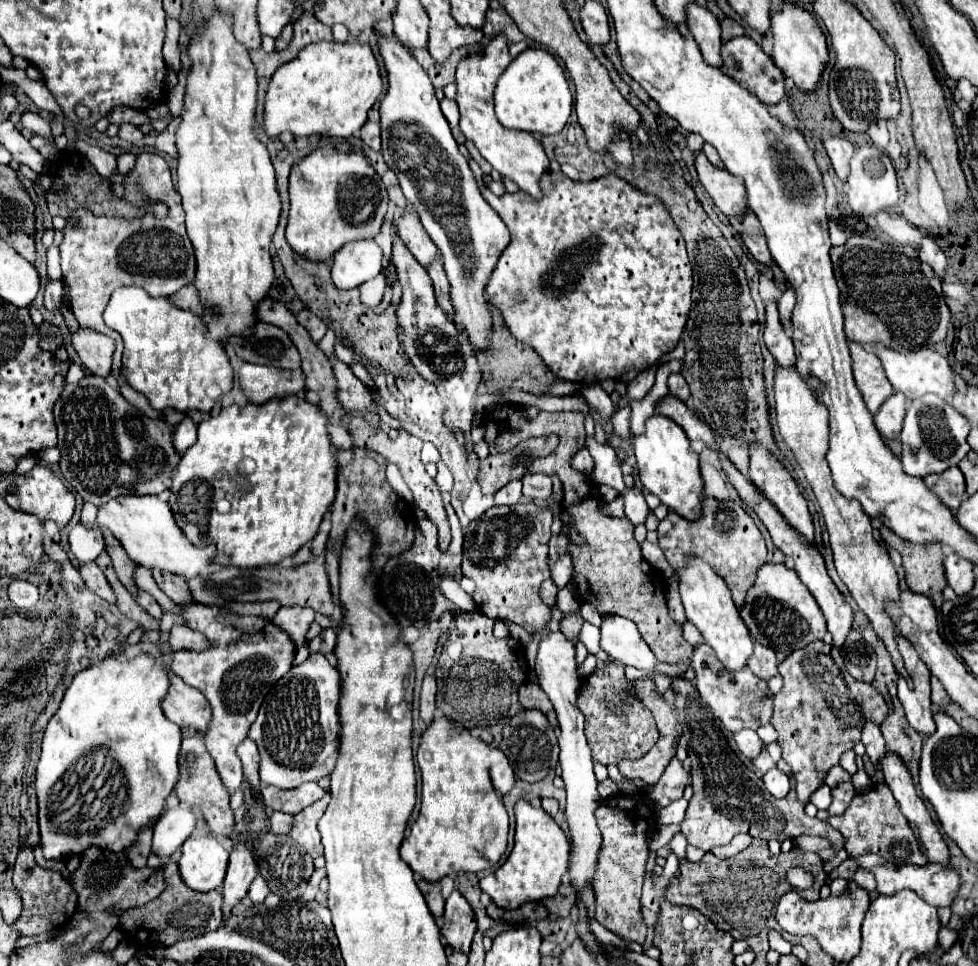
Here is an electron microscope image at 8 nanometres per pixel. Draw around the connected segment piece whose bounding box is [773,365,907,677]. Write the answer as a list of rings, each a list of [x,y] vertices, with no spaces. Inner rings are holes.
[[[775,365],[775,377],[773,377],[773,387],[775,387],[775,413],[777,413],[777,427],[779,433],[787,445],[787,449],[793,453],[797,465],[805,473],[805,479],[821,507],[821,515],[825,519],[825,527],[829,533],[829,543],[831,551],[835,557],[835,567],[843,583],[847,585],[849,593],[857,601],[859,609],[869,617],[875,633],[883,639],[887,645],[887,651],[891,653],[893,665],[897,673],[905,675],[903,659],[897,651],[895,643],[895,629],[893,621],[885,613],[885,601],[897,599],[899,597],[899,577],[895,573],[895,567],[885,553],[883,547],[873,539],[871,533],[871,521],[863,507],[857,501],[851,501],[843,497],[831,479],[829,465],[825,461],[825,451],[827,451],[827,407],[817,399],[815,391],[821,389],[819,381],[813,379],[813,375],[803,377],[795,365],[783,367]]]

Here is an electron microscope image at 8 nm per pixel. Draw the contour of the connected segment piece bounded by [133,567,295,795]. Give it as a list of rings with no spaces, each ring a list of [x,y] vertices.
[[[135,569],[133,581],[139,589],[153,595],[163,611],[179,613],[181,617],[185,617],[191,629],[201,631],[211,643],[211,649],[205,653],[177,651],[171,663],[171,671],[179,675],[187,685],[199,689],[211,703],[213,719],[211,727],[205,733],[205,745],[217,765],[217,773],[227,793],[233,795],[243,781],[243,765],[235,753],[235,747],[247,737],[247,731],[255,721],[259,705],[269,689],[293,667],[291,661],[295,657],[295,647],[289,635],[275,627],[269,619],[239,617],[221,607],[209,605],[191,605],[187,613],[183,613],[183,609],[175,609],[175,605],[171,605],[171,599],[155,585],[149,569]]]

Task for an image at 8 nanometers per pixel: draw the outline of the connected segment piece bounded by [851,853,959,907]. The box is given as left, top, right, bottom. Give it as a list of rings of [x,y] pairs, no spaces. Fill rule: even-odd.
[[[863,853],[863,855],[851,857],[851,859],[861,869],[869,869],[875,875],[877,891],[883,893],[883,895],[893,895],[901,889],[913,889],[923,901],[931,903],[933,907],[941,907],[941,905],[951,905],[951,901],[955,899],[955,893],[959,889],[957,873],[953,869],[947,869],[947,867],[941,867],[941,865],[935,865],[935,863],[927,863],[923,867],[913,867],[913,865],[897,867],[897,865],[891,865],[891,863],[883,861],[879,855],[873,855],[873,853]]]

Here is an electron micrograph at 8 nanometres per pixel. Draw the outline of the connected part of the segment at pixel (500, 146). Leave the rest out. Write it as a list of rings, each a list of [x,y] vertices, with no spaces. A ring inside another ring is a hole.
[[[497,35],[485,47],[483,55],[467,57],[459,63],[459,69],[456,70],[455,75],[457,85],[455,100],[460,112],[459,127],[461,127],[463,135],[475,143],[479,153],[493,165],[495,171],[499,171],[503,177],[517,183],[521,191],[539,199],[541,197],[539,179],[549,167],[549,159],[547,159],[541,143],[531,133],[511,133],[509,129],[503,129],[503,125],[499,125],[494,110],[495,83],[503,75],[503,71],[507,69],[509,63],[511,63],[511,57],[507,51],[505,35]]]

